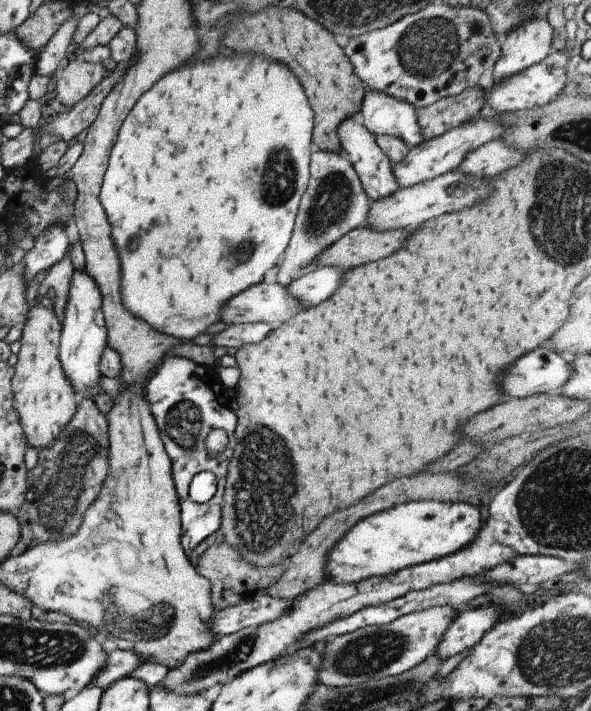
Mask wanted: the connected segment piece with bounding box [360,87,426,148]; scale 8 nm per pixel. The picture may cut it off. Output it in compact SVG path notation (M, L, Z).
M366 87L362 110L360 111L364 116L364 126L374 136L392 135L401 138L410 148L426 140L421 133L421 128L417 121L416 108L410 103Z

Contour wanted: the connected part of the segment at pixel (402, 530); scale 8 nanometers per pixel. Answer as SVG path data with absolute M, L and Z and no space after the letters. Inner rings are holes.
M444 501L406 502L390 510L360 520L333 546L325 562L326 580L352 583L370 577L388 576L404 567L447 557L472 542L483 525L474 502Z

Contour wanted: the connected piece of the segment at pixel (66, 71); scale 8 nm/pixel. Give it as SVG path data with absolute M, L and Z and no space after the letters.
M79 55L69 60L61 73L56 75L56 101L60 105L75 105L104 78L106 68L102 63L88 62Z

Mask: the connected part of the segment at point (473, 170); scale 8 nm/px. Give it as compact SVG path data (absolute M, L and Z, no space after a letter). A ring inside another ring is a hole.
M494 139L467 152L461 165L455 170L472 177L489 178L515 167L525 156L526 152L520 152Z

